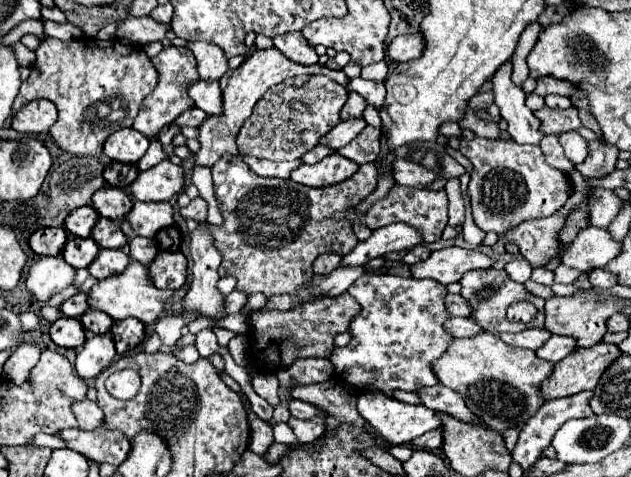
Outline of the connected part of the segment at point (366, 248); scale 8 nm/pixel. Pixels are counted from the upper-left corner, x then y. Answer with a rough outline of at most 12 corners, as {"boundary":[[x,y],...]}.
{"boundary":[[405,224],[373,230],[341,266],[363,266],[367,260],[421,244]]}

